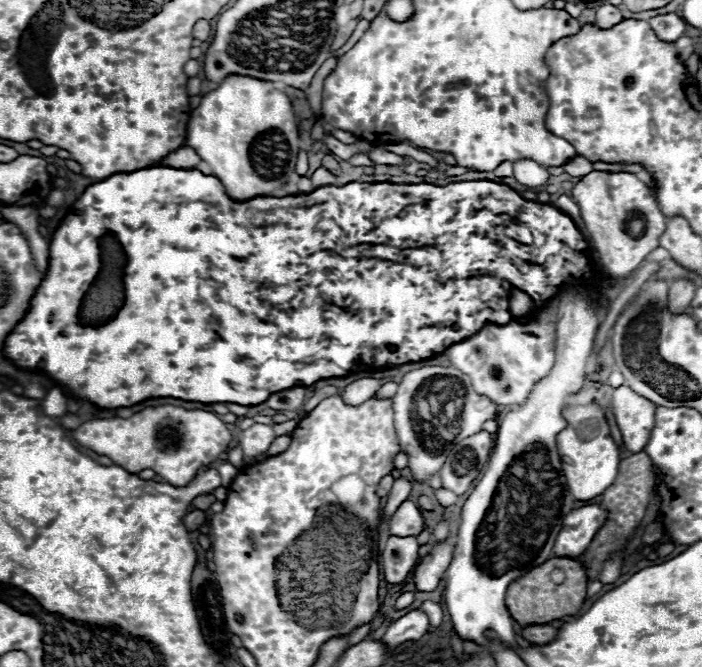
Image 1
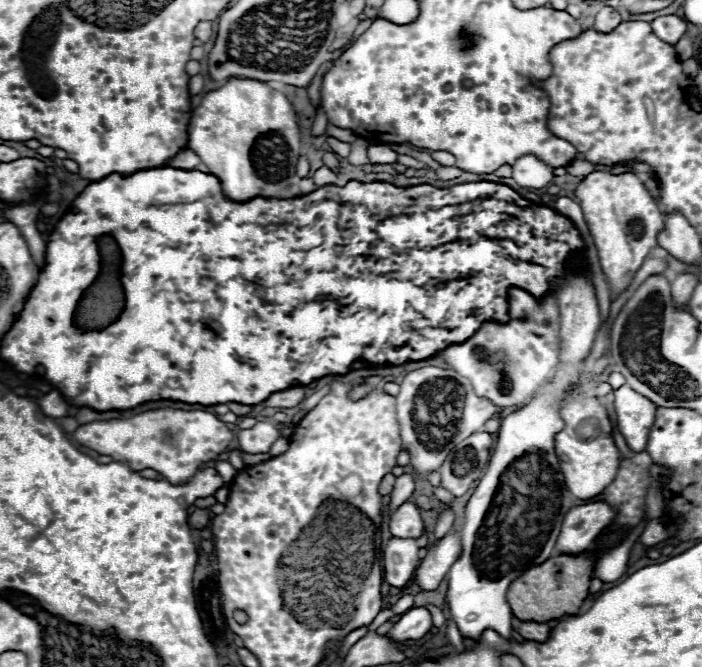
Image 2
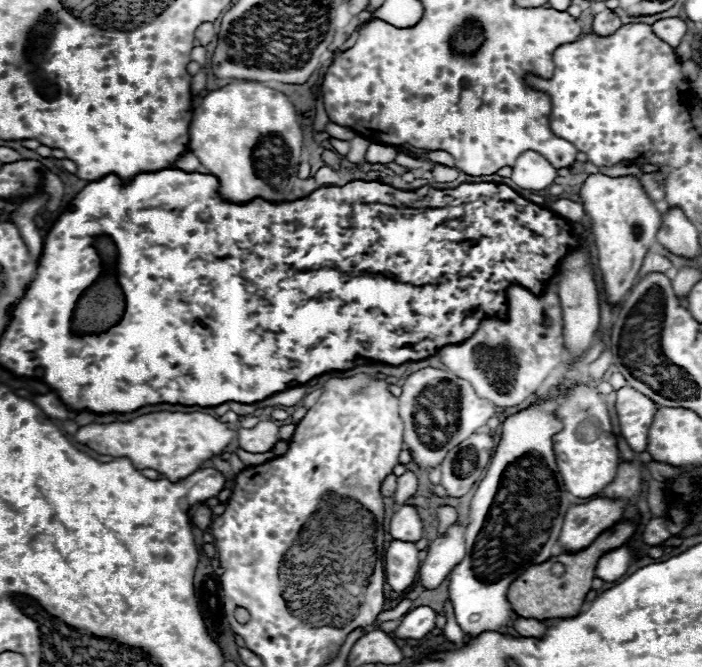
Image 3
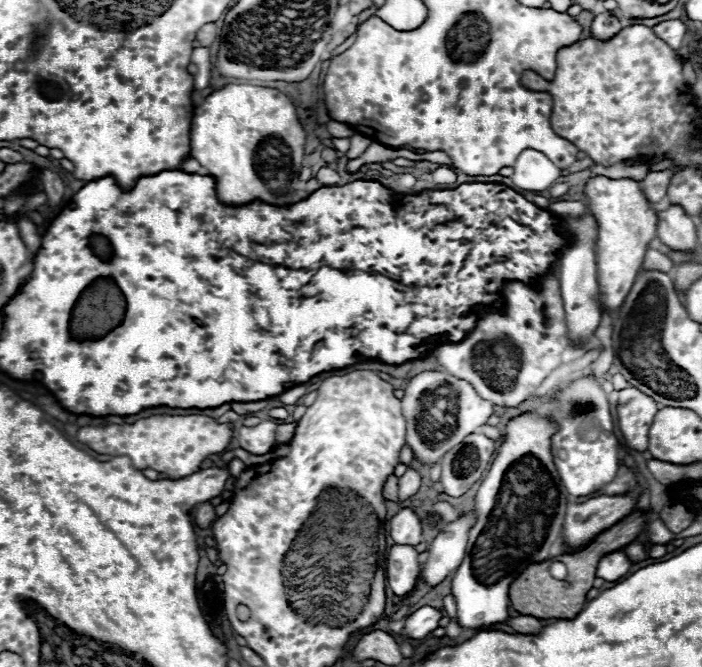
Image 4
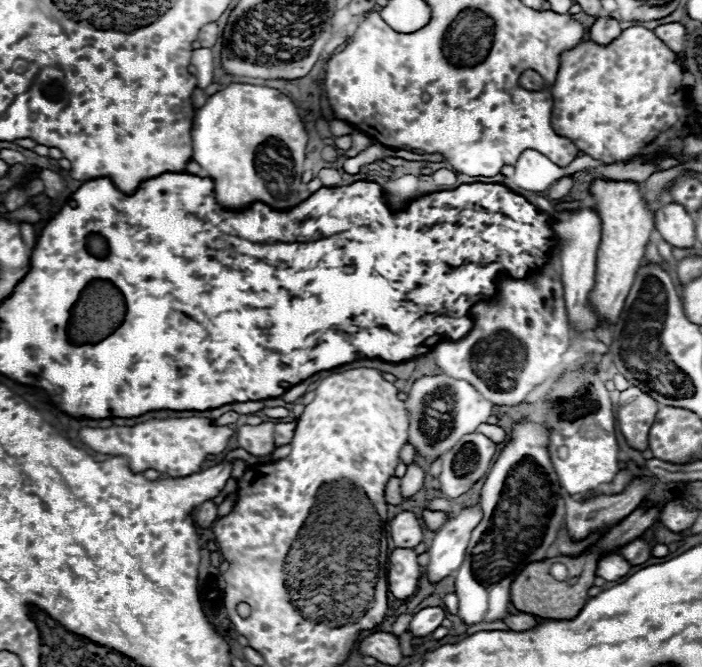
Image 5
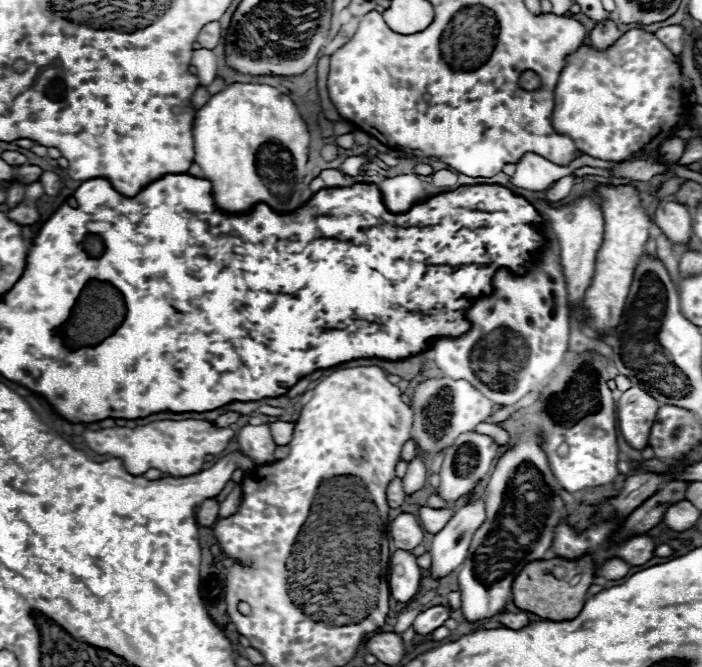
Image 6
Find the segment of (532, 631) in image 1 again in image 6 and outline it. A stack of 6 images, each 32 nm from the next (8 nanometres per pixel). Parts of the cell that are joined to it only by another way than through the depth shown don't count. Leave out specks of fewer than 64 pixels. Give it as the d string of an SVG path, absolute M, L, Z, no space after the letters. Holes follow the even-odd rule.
M504 612L504 614L502 614L502 616L498 616L496 620L498 620L502 626L512 628L512 630L524 628L524 626L530 622L530 618L528 618L524 612L520 612L520 614L510 614L510 612Z

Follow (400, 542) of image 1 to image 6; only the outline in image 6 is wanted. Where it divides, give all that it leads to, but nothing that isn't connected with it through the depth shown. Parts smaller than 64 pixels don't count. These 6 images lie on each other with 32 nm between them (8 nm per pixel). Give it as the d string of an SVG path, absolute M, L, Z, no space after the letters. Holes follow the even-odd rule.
M396 550L390 558L390 594L394 600L408 604L420 588L420 566L416 564L416 558L412 552Z

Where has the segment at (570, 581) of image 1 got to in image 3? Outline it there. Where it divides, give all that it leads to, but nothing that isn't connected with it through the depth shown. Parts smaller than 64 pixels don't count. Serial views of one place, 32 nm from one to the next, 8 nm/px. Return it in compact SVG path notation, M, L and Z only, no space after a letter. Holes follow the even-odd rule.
M618 522L614 528L610 530L604 530L588 548L576 552L576 554L560 554L560 556L554 556L538 566L530 566L528 570L524 570L512 584L510 584L510 590L508 590L508 602L512 604L512 610L522 616L522 618L536 618L536 620L548 620L548 618L574 618L584 600L586 600L586 594L590 592L592 588L592 580L596 578L594 576L594 570L596 570L596 564L598 560L610 552L610 550L616 550L620 548L622 544L626 544L634 532L638 528L638 522ZM554 562L562 562L566 566L566 574L564 578L556 578L552 576L550 568Z

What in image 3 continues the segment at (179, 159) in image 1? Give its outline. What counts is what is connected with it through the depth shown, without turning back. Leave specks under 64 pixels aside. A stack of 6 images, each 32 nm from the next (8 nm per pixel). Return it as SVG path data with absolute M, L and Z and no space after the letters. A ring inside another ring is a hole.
M186 152L184 156L180 156L180 160L176 162L176 166L180 170L186 170L186 172L198 172L200 170L200 162L198 162L198 158L192 152Z

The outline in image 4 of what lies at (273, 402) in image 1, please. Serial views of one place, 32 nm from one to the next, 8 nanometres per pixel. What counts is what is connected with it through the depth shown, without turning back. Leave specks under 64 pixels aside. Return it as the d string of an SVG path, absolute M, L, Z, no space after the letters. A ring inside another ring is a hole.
M298 384L298 386L294 386L294 388L286 390L286 392L282 392L280 396L276 396L276 400L284 402L284 404L296 404L306 392L308 392L308 384Z

